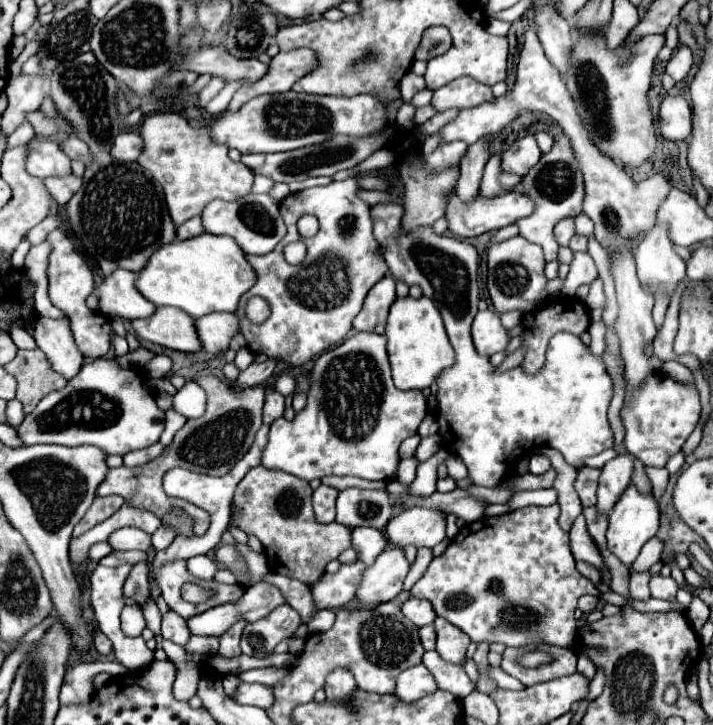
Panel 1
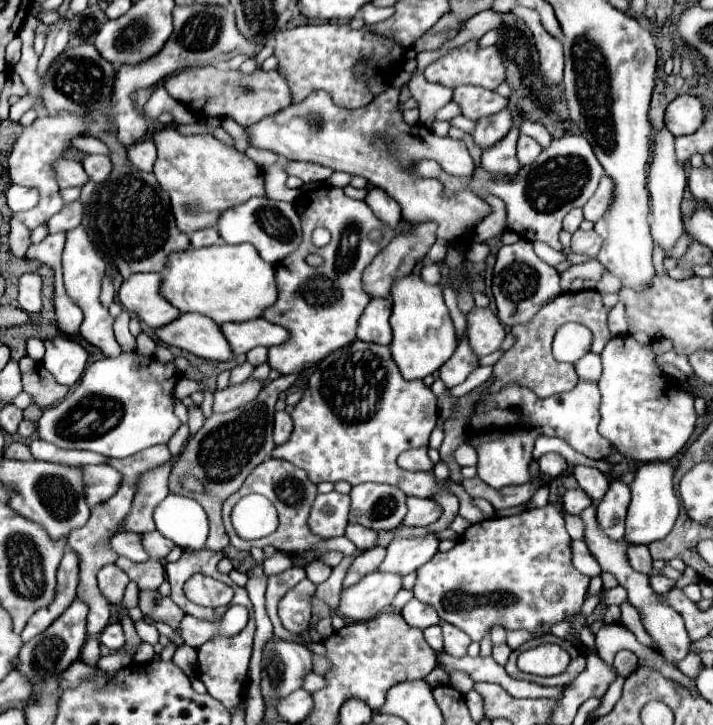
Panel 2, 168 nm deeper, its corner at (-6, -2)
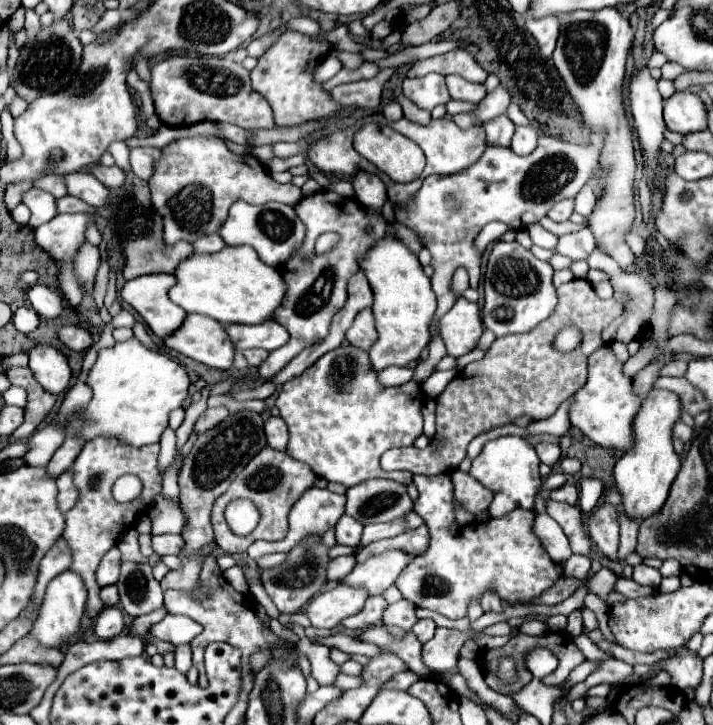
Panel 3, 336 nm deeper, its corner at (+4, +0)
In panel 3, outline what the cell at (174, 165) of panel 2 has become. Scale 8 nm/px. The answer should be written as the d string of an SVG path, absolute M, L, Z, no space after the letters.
M209 136L181 138L163 148L163 158L149 178L153 206L163 218L163 240L175 244L179 240L195 242L197 238L217 234L223 226L231 204L237 200L249 204L281 202L295 206L301 200L301 190L293 184L275 182L265 166L253 156L253 166L247 156L237 156L227 146Z

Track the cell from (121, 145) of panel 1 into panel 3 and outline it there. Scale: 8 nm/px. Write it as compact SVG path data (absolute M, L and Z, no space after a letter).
M133 148L131 150L131 166L133 174L149 180L155 172L155 164L161 160L161 148Z

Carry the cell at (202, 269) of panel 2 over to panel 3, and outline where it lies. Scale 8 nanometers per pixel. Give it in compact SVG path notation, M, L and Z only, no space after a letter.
M227 246L219 254L193 254L183 260L175 272L177 284L169 290L175 304L189 314L205 314L213 320L227 324L261 324L273 318L277 306L285 296L285 280L273 266L261 262L251 246L231 248Z

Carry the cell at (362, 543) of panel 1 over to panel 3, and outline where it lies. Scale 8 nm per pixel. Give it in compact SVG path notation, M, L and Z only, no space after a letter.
M345 514L339 518L339 522L335 526L335 538L337 538L337 542L353 546L353 548L359 546L361 532L363 532L363 526L355 518L349 518Z

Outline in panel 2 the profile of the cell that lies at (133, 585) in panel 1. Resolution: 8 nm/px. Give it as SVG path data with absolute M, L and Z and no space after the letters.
M129 582L127 592L125 592L125 598L123 598L123 604L125 604L127 608L133 608L133 606L139 604L139 588L137 588L135 582Z

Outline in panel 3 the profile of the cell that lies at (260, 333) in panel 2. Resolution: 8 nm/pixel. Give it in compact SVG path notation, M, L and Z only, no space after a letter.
M275 320L255 324L255 326L231 324L231 326L225 326L225 330L231 336L237 350L245 350L243 346L247 346L247 348L263 348L267 352L273 352L289 340L289 334L285 332L285 328Z

